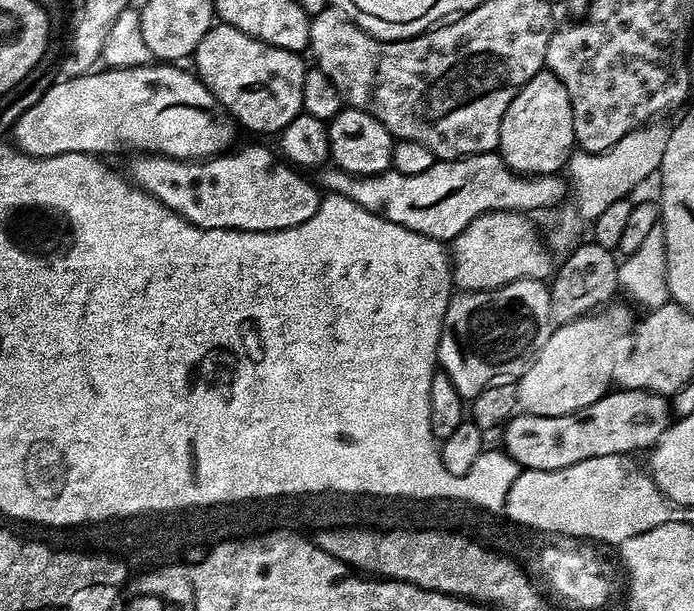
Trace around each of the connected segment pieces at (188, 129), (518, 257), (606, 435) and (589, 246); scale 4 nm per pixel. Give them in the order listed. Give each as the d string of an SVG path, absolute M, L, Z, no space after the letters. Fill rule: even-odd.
M151 62L146 65L134 66L133 68L105 67L103 69L104 72L100 71L93 70L87 72L85 76L79 76L73 80L60 78L53 82L50 90L46 90L46 94L42 94L42 98L38 98L38 102L34 102L34 106L30 106L30 110L26 110L26 114L22 114L22 118L18 118L18 122L12 127L10 136L14 141L15 147L25 152L28 156L57 156L58 154L70 154L71 152L104 154L100 152L112 152L115 148L133 148L131 151L136 154L169 156L175 160L206 160L229 151L237 143L237 141L235 142L236 132L238 133L236 121L216 101L215 94L204 85L204 81L200 79L195 71L189 70L187 72L184 66L177 66L172 62Z
M487 212L474 218L474 222L470 222L470 226L466 226L466 230L462 230L462 234L458 234L450 244L453 285L462 292L489 292L491 288L500 288L514 280L549 279L554 272L551 251L542 240L540 242L529 220L531 219L525 213L518 212Z
M618 388L609 391L598 402L568 415L542 416L525 412L517 413L503 427L504 445L502 446L506 454L521 468L558 470L576 465L588 458L629 455L634 450L651 449L652 445L657 444L662 438L662 434L667 431L668 425L673 423L673 420L669 397L662 396L659 392Z
M593 242L577 243L565 255L565 260L559 261L554 275L550 280L548 293L550 294L550 318L553 325L569 324L578 318L603 309L609 303L612 295L617 295L618 256L615 251L607 249ZM608 300L608 301L607 301Z

